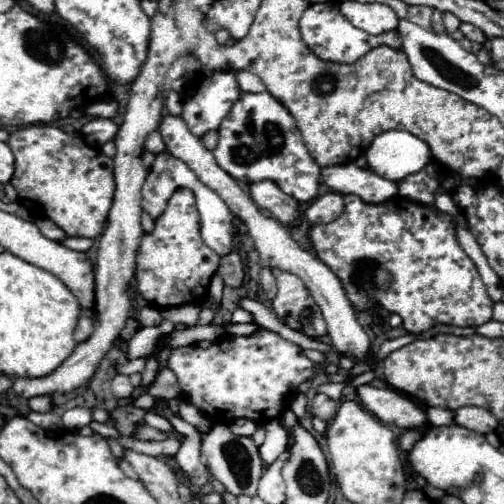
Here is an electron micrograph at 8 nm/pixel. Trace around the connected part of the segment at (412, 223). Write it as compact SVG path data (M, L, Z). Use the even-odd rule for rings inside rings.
M346 195L344 197L344 213L340 215L340 219L334 219L332 223L326 223L326 225L316 225L310 229L310 239L312 239L312 245L316 249L316 253L320 255L320 259L340 277L340 281L344 283L346 287L346 295L348 299L354 303L356 309L368 309L376 303L380 303L384 309L388 309L390 313L398 313L402 319L404 319L404 329L410 331L410 333L422 333L422 331L428 331L432 329L434 325L438 323L446 323L446 325L458 325L458 327L478 327L486 321L492 319L492 299L488 297L486 293L486 287L478 275L478 269L476 265L472 263L472 259L462 251L462 247L458 245L456 241L456 225L452 221L450 215L446 213L440 213L440 211L434 211L430 207L422 207L420 203L412 203L404 197L392 197L388 203L380 203L380 205L374 205L374 203L364 203L360 197L356 195Z

